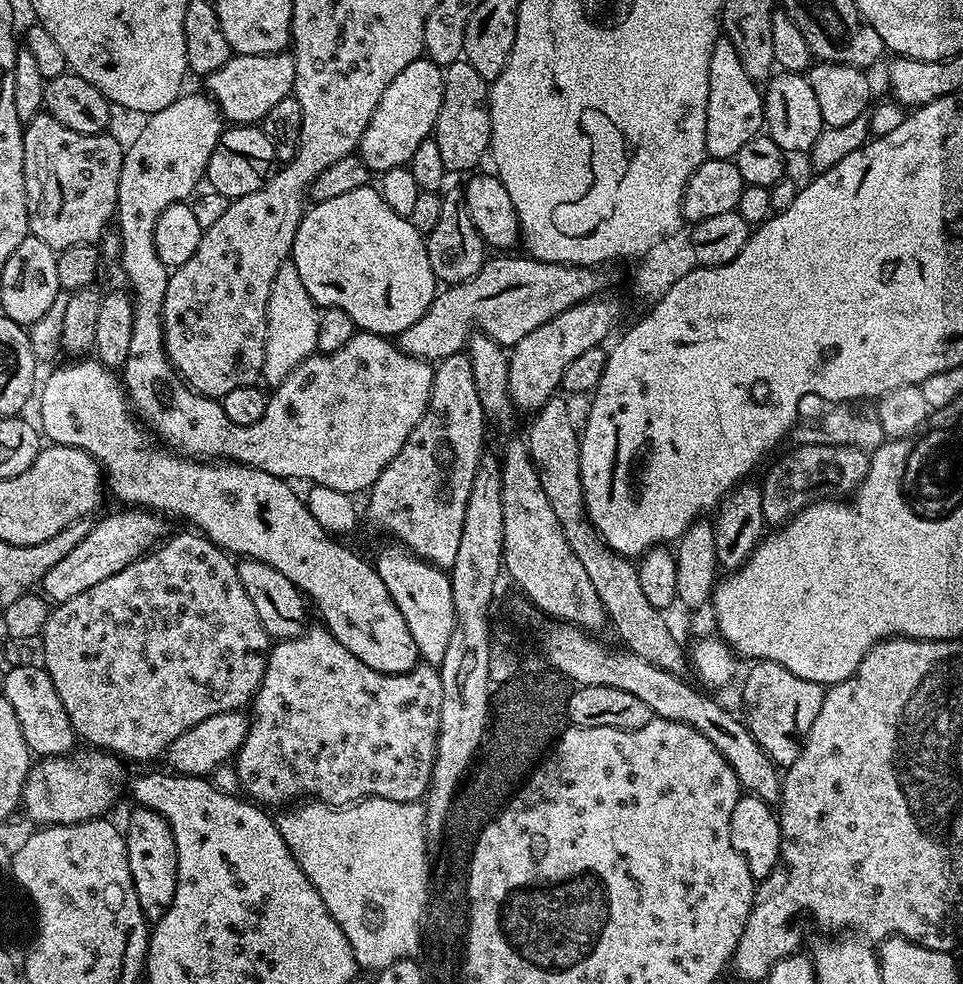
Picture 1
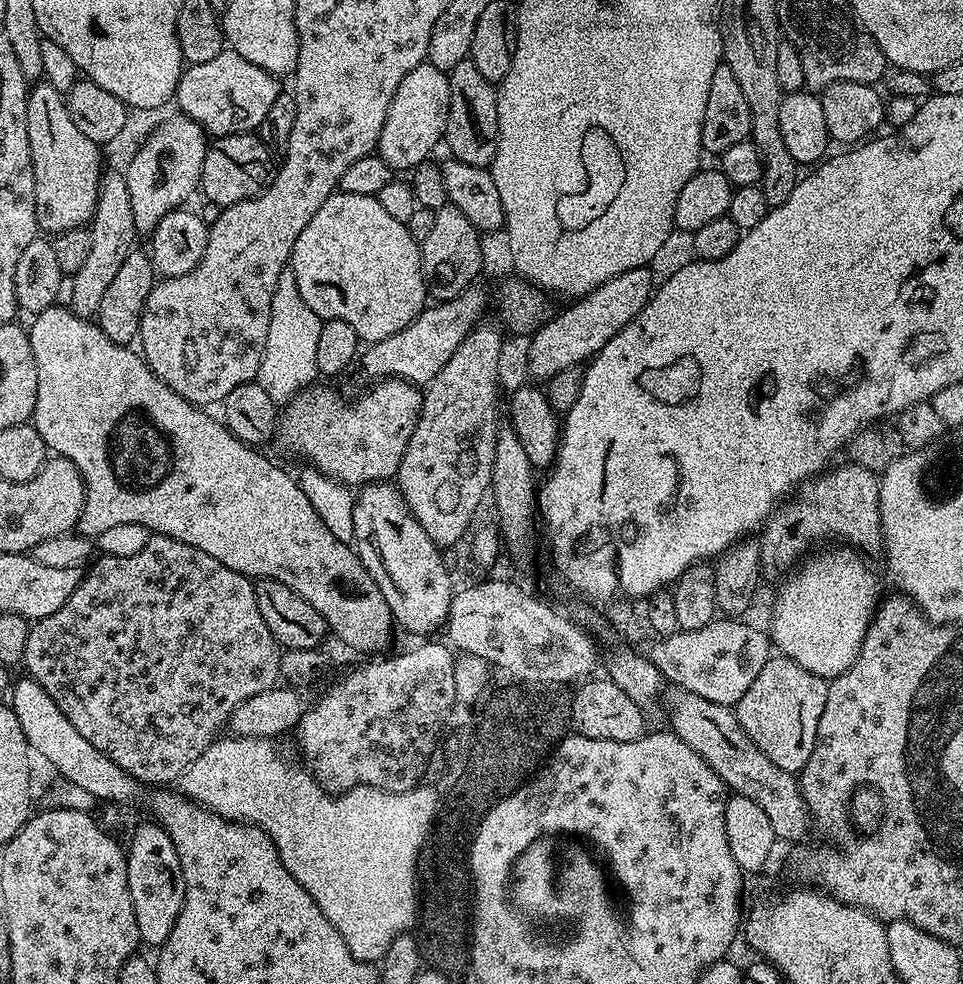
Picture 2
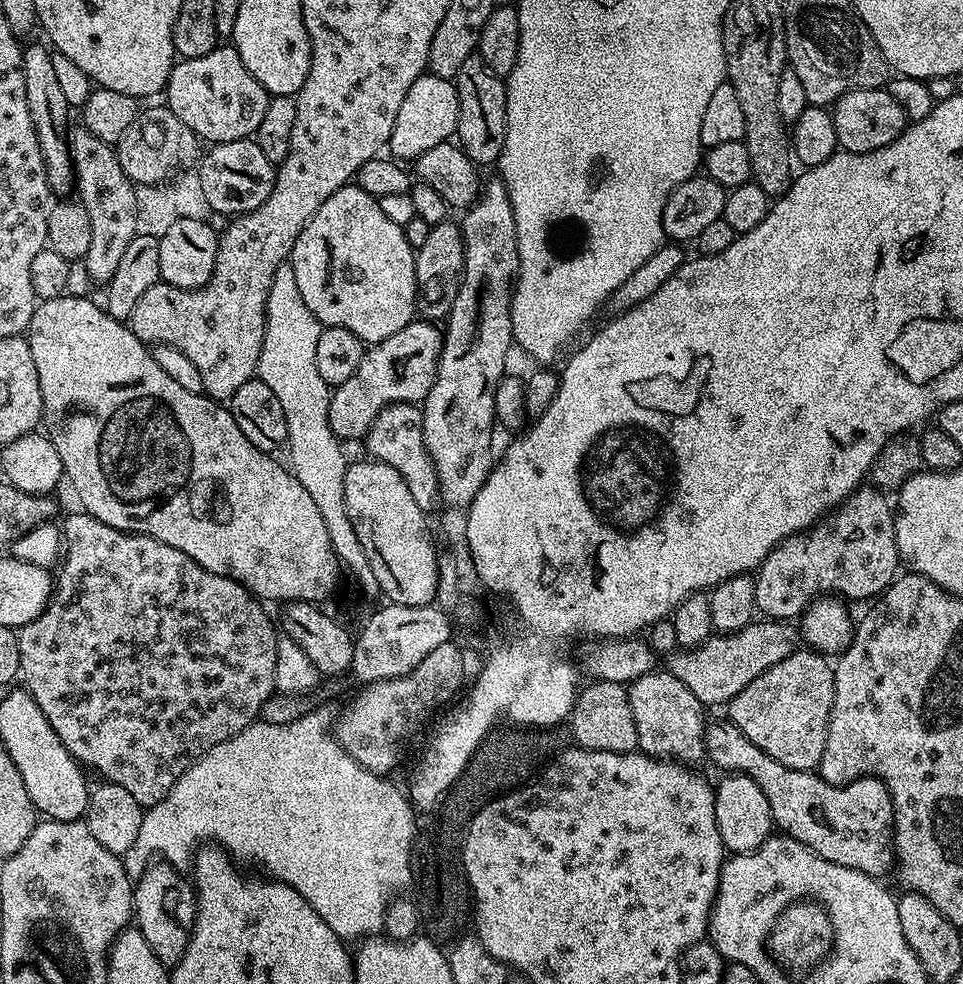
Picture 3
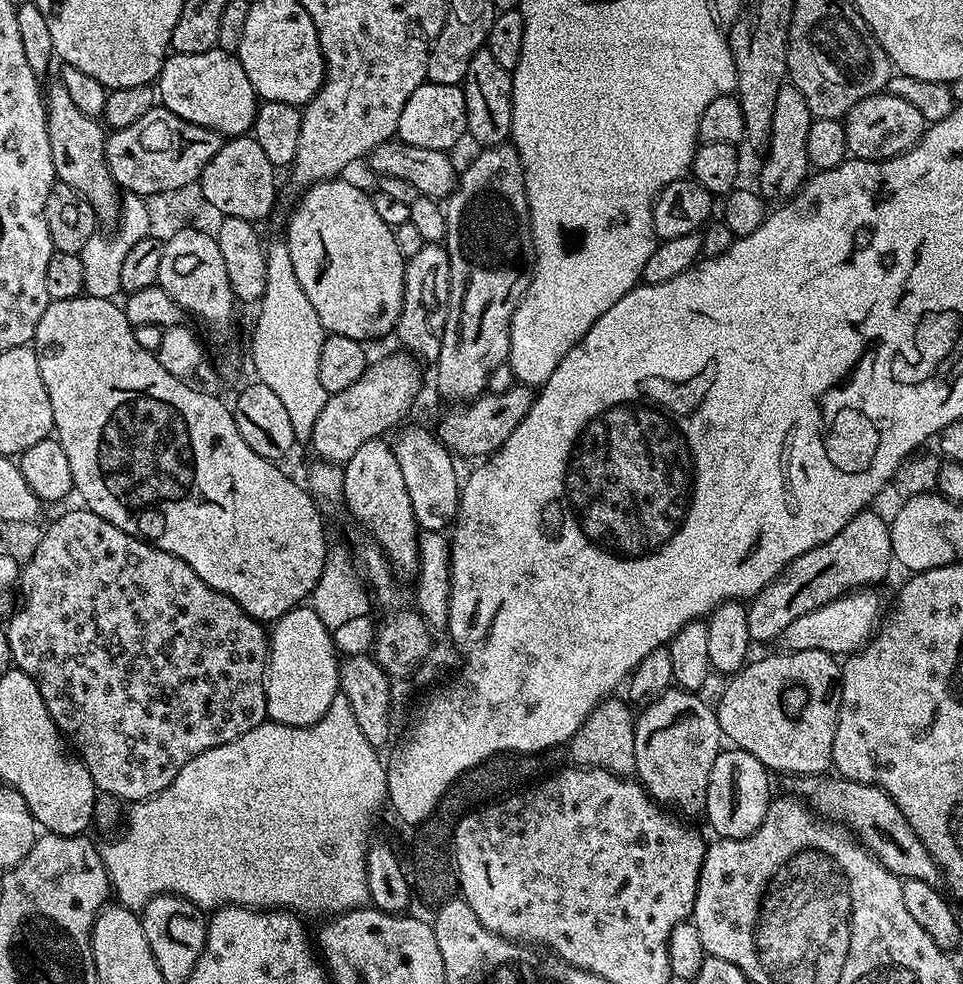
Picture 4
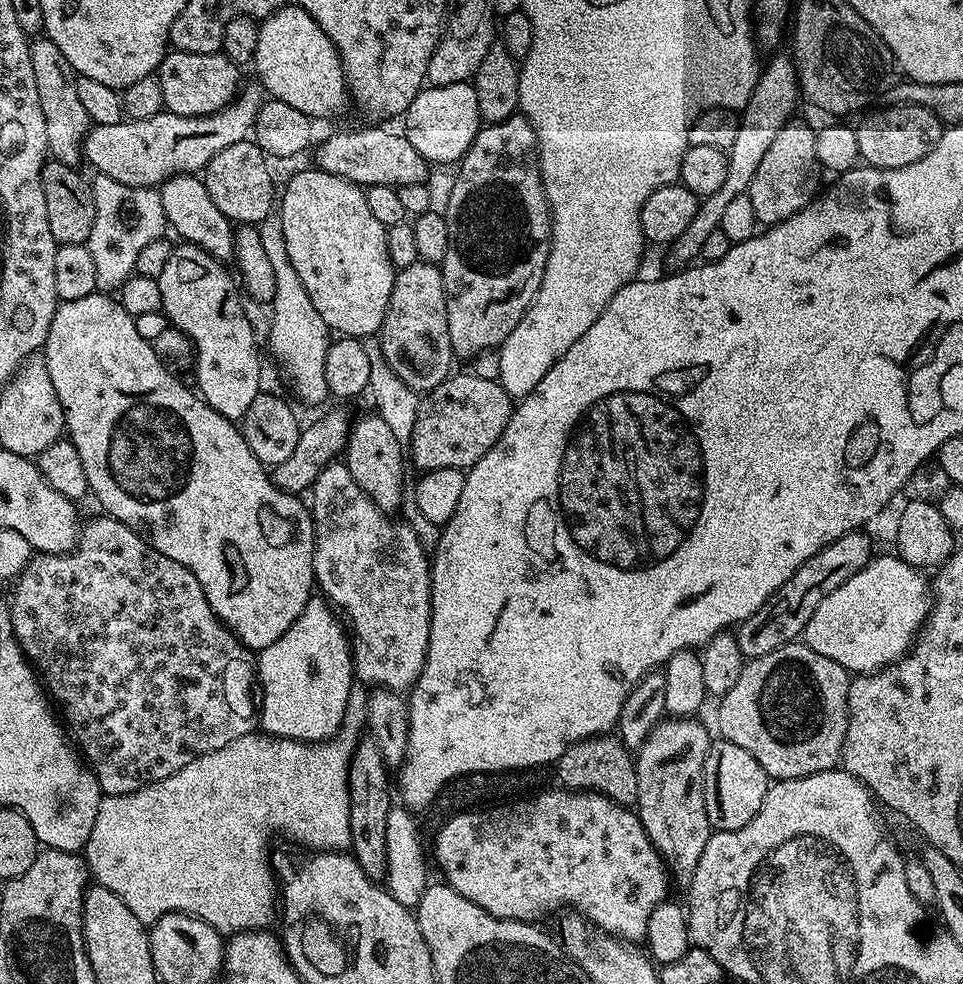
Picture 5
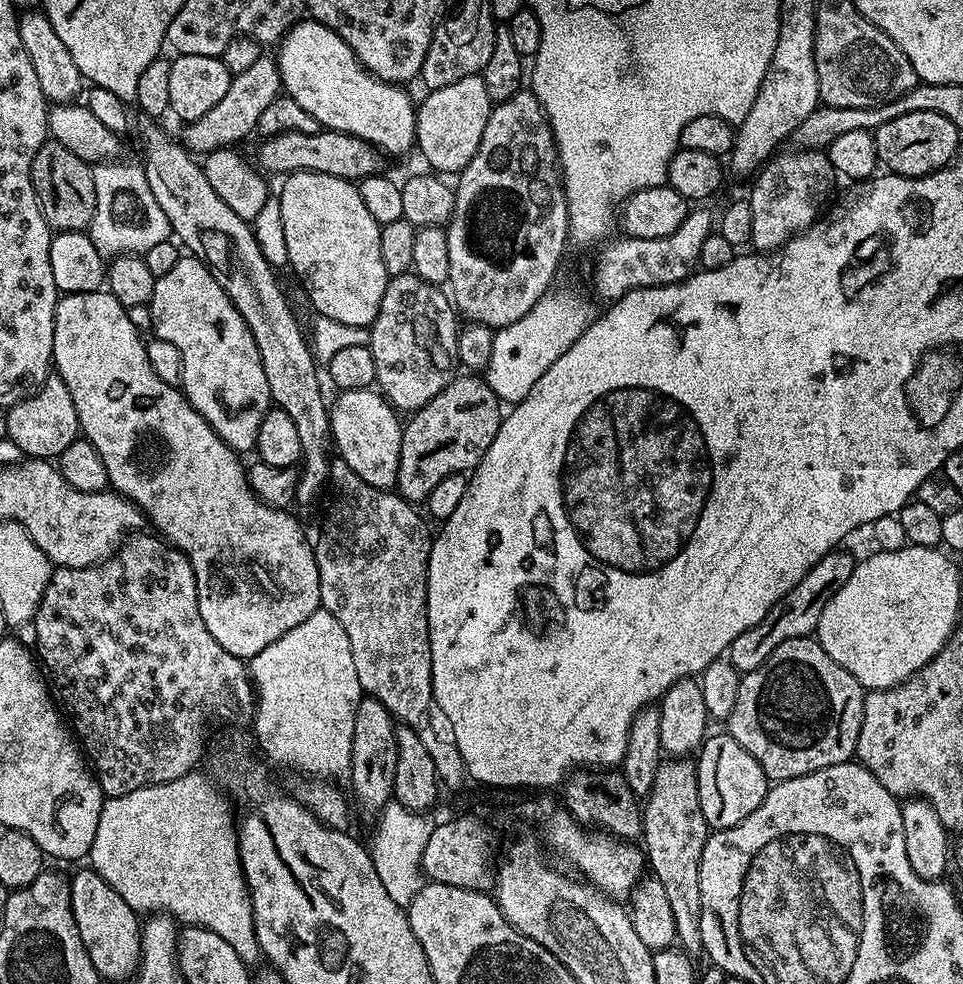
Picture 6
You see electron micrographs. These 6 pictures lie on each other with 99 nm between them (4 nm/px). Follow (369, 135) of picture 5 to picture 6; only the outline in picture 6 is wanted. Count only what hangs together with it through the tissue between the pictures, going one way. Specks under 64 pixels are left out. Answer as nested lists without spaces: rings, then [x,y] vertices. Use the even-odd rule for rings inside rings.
[[[322,130],[318,134],[298,134],[297,132],[283,132],[277,136],[270,136],[259,141],[260,149],[257,150],[254,160],[265,173],[280,172],[291,174],[294,172],[317,172],[330,174],[334,178],[342,178],[359,182],[368,176],[377,175],[381,171],[380,149],[366,143],[362,138]]]

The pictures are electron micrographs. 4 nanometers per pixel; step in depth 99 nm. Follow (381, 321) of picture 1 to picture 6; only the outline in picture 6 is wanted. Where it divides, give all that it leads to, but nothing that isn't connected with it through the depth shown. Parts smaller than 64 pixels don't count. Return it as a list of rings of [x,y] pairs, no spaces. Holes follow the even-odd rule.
[[[294,172],[283,177],[278,199],[282,206],[282,226],[286,233],[286,254],[290,272],[300,279],[308,300],[319,315],[332,318],[347,326],[369,327],[382,306],[389,277],[378,247],[380,223],[362,203],[362,194],[353,181],[334,178],[317,172]]]

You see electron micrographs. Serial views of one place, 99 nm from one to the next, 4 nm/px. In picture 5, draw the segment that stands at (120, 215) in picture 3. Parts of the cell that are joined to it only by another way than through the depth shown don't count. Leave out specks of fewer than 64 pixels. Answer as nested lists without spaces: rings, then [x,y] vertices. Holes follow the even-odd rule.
[[[33,39],[28,49],[30,66],[34,66],[34,82],[38,85],[38,106],[42,106],[42,118],[46,118],[46,138],[51,159],[63,164],[79,165],[82,160],[82,141],[89,130],[90,121],[78,98],[76,71],[70,62],[66,62],[62,50],[58,50],[58,46],[54,46],[50,39]]]

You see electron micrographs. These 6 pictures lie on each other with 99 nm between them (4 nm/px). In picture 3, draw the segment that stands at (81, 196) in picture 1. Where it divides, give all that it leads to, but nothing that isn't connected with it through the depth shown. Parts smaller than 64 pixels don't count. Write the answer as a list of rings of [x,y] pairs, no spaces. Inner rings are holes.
[[[43,43],[32,44],[22,52],[22,74],[26,82],[26,106],[30,106],[30,122],[34,122],[34,134],[42,150],[42,162],[46,166],[48,187],[57,197],[64,198],[73,191],[76,171],[72,169],[72,155],[68,149],[70,109],[57,81],[52,52]]]

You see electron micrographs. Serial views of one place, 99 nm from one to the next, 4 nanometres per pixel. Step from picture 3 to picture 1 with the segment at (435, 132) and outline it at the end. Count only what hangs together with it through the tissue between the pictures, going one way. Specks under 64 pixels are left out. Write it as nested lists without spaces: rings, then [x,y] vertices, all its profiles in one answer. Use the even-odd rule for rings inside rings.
[[[427,58],[410,62],[410,66],[406,66],[406,70],[399,72],[395,76],[394,82],[390,82],[390,86],[386,86],[386,90],[382,90],[382,98],[378,98],[378,106],[360,138],[358,149],[360,160],[367,166],[369,173],[379,174],[391,168],[411,165],[414,150],[418,150],[418,146],[433,135],[438,110],[442,110],[443,93],[444,74],[441,65]]]

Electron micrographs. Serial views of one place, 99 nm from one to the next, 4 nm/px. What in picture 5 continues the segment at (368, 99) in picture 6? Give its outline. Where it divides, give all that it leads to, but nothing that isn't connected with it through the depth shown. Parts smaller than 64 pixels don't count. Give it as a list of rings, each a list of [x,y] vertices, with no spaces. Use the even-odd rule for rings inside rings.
[[[295,2],[285,3],[284,7],[274,10],[268,16],[263,17],[263,19],[259,21],[259,26],[258,44],[254,50],[252,64],[254,65],[254,69],[256,68],[257,77],[255,76],[255,79],[271,99],[286,102],[288,105],[294,106],[294,110],[302,110],[302,114],[313,118],[319,118],[319,116],[334,116],[343,108],[344,103],[349,103],[350,93],[348,84],[344,81],[344,67],[340,61],[338,50],[334,46],[334,42],[330,42],[330,38],[326,38],[326,30],[322,30],[322,26],[318,26],[318,22],[314,22],[314,18],[310,18],[310,14],[306,14],[306,10],[302,10]]]

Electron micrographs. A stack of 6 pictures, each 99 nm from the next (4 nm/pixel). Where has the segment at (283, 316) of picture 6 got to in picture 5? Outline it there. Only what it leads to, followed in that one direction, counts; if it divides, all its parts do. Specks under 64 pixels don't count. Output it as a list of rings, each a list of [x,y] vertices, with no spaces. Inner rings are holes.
[[[194,174],[176,175],[162,184],[158,191],[162,198],[164,219],[171,229],[172,227],[174,228],[175,232],[180,236],[179,239],[203,249],[218,261],[226,262],[233,257],[235,233],[233,223],[226,219],[225,215],[211,201],[209,191],[206,190],[203,179]]]

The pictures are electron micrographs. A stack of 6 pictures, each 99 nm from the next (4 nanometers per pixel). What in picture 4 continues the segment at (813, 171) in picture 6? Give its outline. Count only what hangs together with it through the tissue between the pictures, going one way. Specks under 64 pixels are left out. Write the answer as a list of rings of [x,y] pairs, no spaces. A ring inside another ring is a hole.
[[[785,82],[778,90],[778,99],[774,102],[774,118],[770,122],[772,133],[766,149],[768,157],[760,168],[758,191],[765,201],[783,202],[795,196],[808,179],[810,165],[806,154],[806,137],[810,134],[813,119],[810,106],[806,106],[806,98],[802,98],[802,90],[798,90],[791,82]]]

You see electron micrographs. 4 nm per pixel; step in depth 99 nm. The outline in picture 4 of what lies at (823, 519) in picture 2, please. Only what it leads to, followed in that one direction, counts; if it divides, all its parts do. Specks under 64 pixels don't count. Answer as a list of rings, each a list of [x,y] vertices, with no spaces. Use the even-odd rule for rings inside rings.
[[[872,511],[859,512],[830,542],[822,542],[822,546],[814,546],[814,550],[794,558],[776,579],[751,597],[747,609],[752,641],[777,641],[794,618],[802,618],[802,614],[810,614],[810,610],[818,610],[853,590],[876,586],[888,572],[894,549],[889,521]]]

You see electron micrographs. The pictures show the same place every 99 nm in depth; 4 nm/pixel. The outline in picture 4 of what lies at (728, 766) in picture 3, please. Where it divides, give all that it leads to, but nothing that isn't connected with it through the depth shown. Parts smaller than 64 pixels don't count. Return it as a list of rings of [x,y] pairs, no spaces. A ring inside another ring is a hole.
[[[821,774],[793,779],[791,791],[803,798],[817,817],[829,822],[839,822],[855,834],[872,856],[878,858],[878,862],[882,862],[882,866],[900,877],[901,881],[921,880],[926,882],[926,886],[939,889],[945,887],[944,873],[940,871],[918,834],[914,834],[910,822],[906,822],[903,808],[898,807],[876,784],[859,784],[856,780],[843,778],[831,780],[830,777],[831,775]]]

